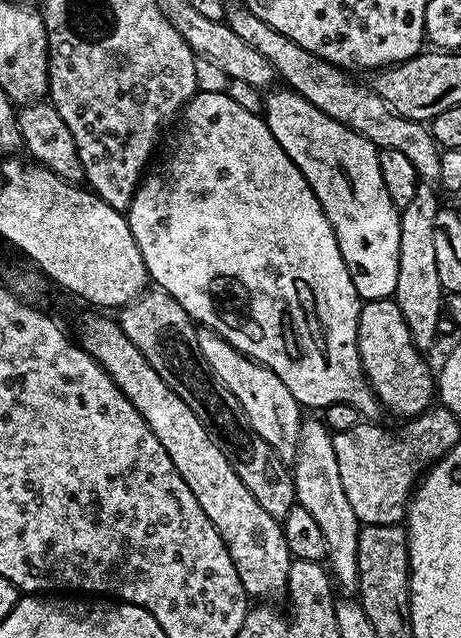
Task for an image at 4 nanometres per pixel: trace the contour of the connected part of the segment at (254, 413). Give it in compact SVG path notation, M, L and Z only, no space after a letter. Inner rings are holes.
M200 327L197 331L197 346L209 370L213 370L213 374L221 378L229 394L233 394L233 398L241 402L241 410L245 410L249 426L253 426L255 433L269 442L269 446L284 462L294 461L299 452L299 435L305 416L297 398L289 394L289 386L285 386L285 382L281 382L281 378L277 378L277 374L273 374L273 370L269 370L264 364L242 356L213 330Z

